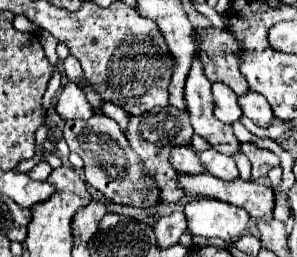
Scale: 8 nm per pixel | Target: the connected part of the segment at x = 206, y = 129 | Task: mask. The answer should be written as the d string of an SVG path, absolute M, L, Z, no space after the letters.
M194 53L192 67L184 87L184 103L186 103L186 111L190 113L192 127L196 135L204 137L218 153L236 155L240 153L240 143L234 137L232 127L214 117L210 89L212 89L212 83L206 79L204 67L198 55Z

